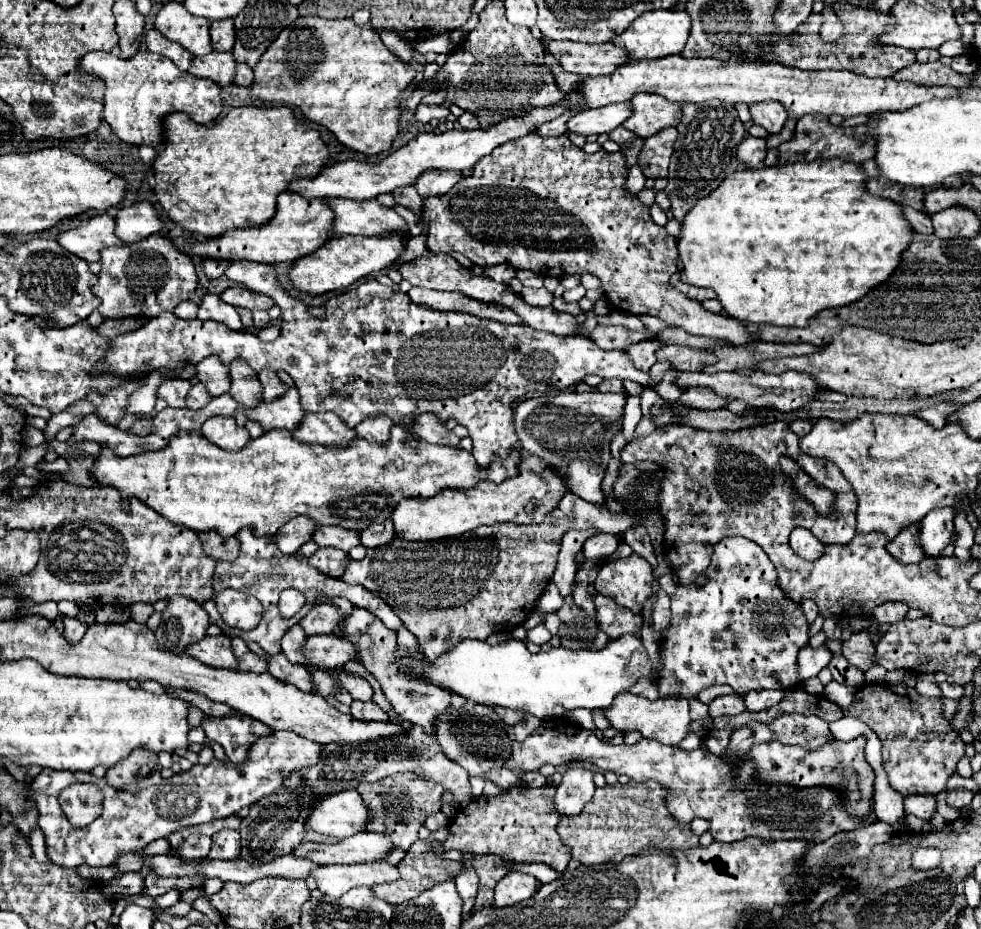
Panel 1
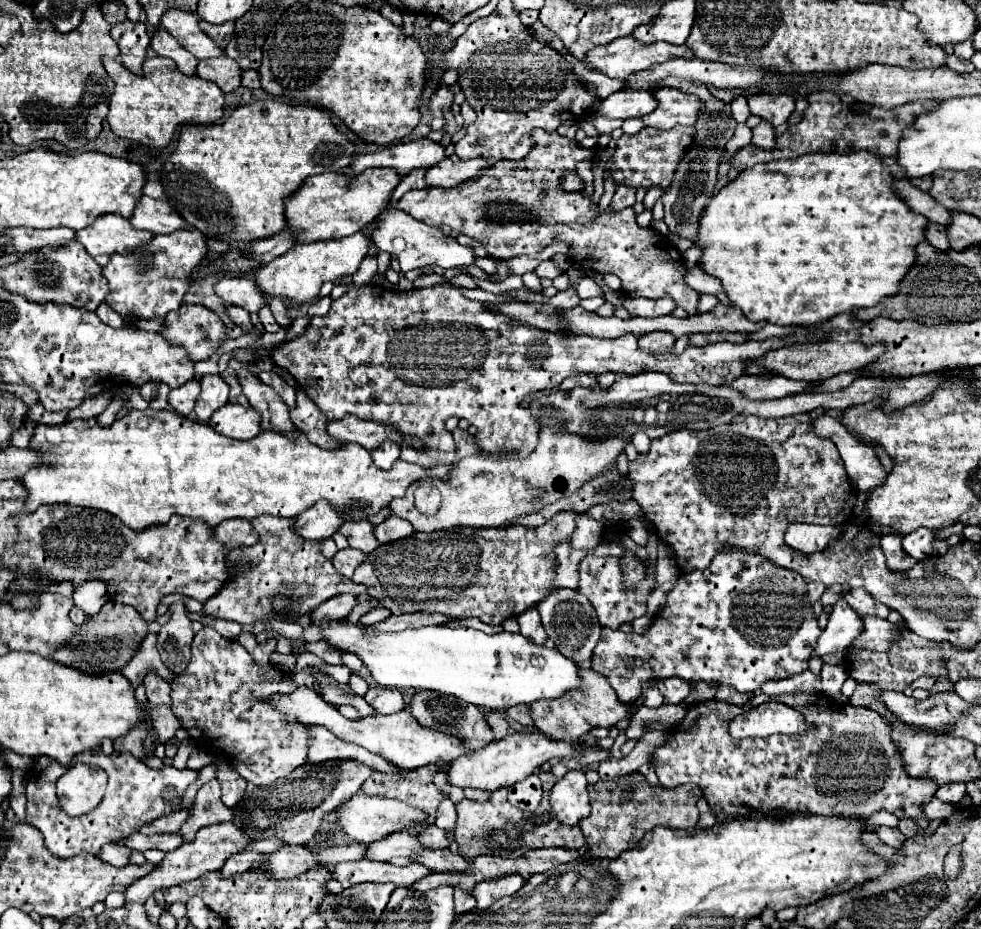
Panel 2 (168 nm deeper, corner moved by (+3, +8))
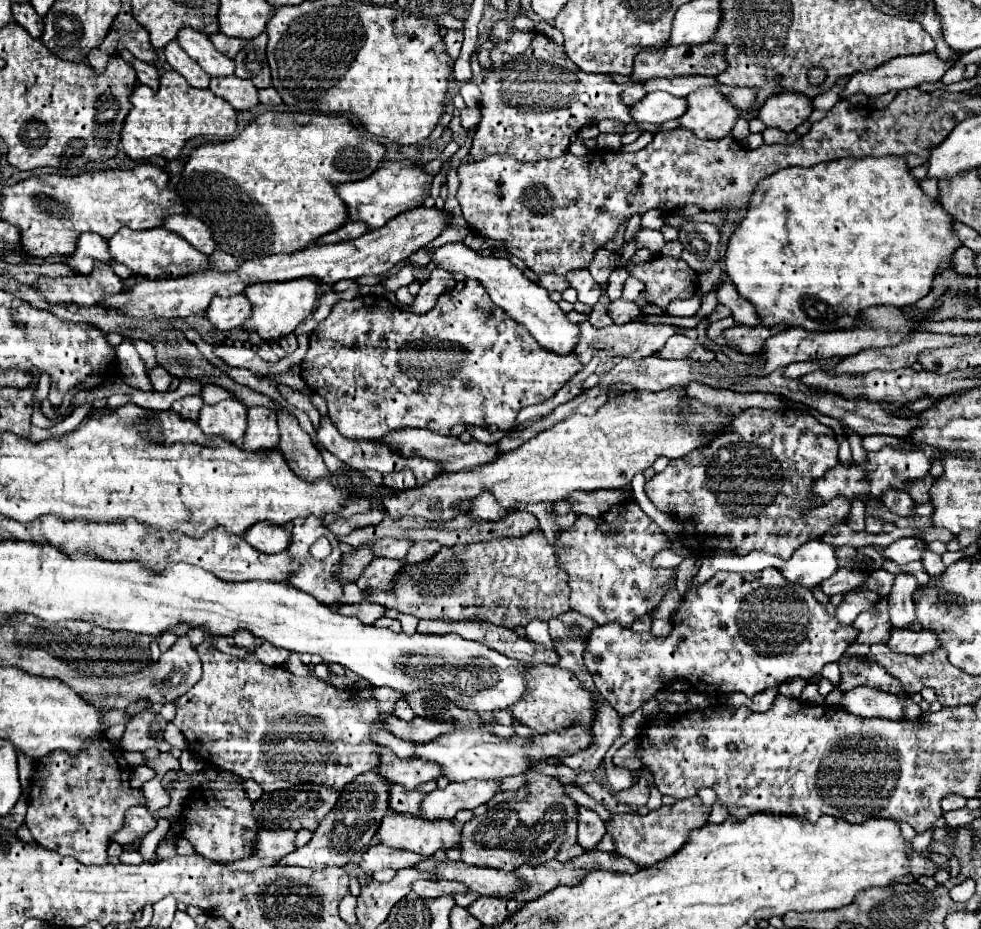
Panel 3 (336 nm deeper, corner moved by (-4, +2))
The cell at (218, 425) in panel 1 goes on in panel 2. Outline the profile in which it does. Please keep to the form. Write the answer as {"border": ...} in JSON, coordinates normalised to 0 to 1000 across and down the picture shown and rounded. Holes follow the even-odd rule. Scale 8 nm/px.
{"border":[[[230,435],[216,446],[214,459],[239,474],[255,474],[265,467],[265,448],[261,441],[245,435]]]}

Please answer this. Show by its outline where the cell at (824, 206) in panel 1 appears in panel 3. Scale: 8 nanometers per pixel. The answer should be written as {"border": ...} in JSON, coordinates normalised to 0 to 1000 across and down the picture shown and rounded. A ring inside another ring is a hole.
{"border":[[[920,168],[859,170],[859,172],[839,174],[829,181],[814,181],[814,179],[800,181],[800,183],[794,183],[792,187],[780,192],[772,200],[766,222],[764,222],[764,228],[761,228],[761,235],[757,237],[757,241],[749,243],[749,250],[743,256],[743,265],[741,265],[741,273],[739,273],[739,293],[745,299],[745,304],[749,306],[751,314],[770,327],[770,332],[776,340],[776,349],[780,349],[780,351],[792,351],[792,349],[800,347],[802,351],[814,351],[825,357],[861,355],[861,353],[870,353],[874,349],[874,344],[878,342],[880,334],[884,334],[888,329],[898,329],[898,327],[925,329],[925,327],[933,327],[935,323],[945,319],[947,312],[951,310],[951,299],[969,286],[969,278],[971,278],[973,269],[982,265],[980,258],[973,254],[971,239],[973,239],[973,235],[969,235],[969,230],[963,228],[959,217],[953,213],[947,213],[939,205],[937,196],[929,189],[929,181],[925,179]]]}

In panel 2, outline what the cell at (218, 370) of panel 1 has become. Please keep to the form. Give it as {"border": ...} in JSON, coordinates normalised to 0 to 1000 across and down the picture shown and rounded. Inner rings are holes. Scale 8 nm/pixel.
{"border":[[[210,403],[204,407],[204,416],[206,422],[202,426],[198,446],[204,454],[214,452],[214,448],[218,446],[218,441],[222,441],[224,437],[228,437],[232,433],[232,413],[226,409],[224,403]]]}

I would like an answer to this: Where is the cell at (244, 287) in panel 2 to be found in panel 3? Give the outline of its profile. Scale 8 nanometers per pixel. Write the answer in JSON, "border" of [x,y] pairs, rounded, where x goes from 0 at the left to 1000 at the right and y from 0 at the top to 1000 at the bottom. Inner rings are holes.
{"border":[[[240,316],[235,321],[217,321],[215,329],[211,332],[215,353],[223,357],[246,353],[252,340],[256,340],[256,329],[250,316]]]}

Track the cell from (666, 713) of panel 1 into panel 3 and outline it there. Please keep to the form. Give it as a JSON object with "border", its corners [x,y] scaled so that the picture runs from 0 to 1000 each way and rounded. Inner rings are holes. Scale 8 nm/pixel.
{"border":[[[539,717],[535,726],[535,736],[537,736],[537,747],[519,762],[521,771],[533,779],[539,781],[547,788],[558,788],[558,786],[576,786],[584,777],[590,777],[594,784],[602,784],[602,773],[604,773],[604,749],[602,745],[594,743],[586,726],[572,717]]]}

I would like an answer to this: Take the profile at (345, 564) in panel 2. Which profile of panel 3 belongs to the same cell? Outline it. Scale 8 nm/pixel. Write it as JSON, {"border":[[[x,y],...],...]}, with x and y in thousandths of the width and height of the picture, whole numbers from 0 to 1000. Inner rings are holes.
{"border":[[[382,601],[368,622],[364,624],[364,631],[372,635],[399,635],[403,631],[403,624],[407,616],[413,611],[413,603],[397,603],[397,601]]]}

